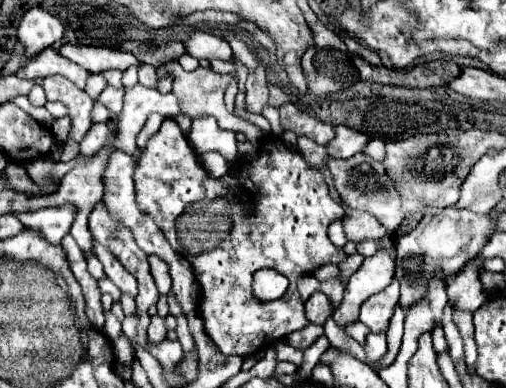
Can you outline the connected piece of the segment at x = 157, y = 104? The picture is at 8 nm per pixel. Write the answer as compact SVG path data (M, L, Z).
M137 83L135 87L125 87L125 103L117 117L117 139L115 145L121 151L135 153L135 137L147 121L149 113L159 113L163 117L175 117L181 111L179 99L175 93L159 93L157 89L143 87Z

